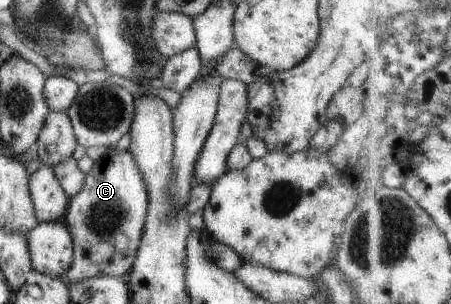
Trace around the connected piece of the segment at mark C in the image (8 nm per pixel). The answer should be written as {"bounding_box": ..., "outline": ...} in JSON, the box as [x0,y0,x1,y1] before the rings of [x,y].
{"bounding_box":[64,146,149,284],"outline":[[[116,146],[109,148],[106,155],[97,159],[93,169],[87,173],[81,192],[70,199],[64,222],[71,233],[75,253],[71,269],[64,276],[65,282],[67,284],[75,283],[79,279],[94,277],[101,273],[122,277],[125,273],[130,272],[141,245],[143,231],[145,231],[147,207],[149,207],[147,183],[137,167],[137,161],[133,159],[133,153],[121,151]]]}

